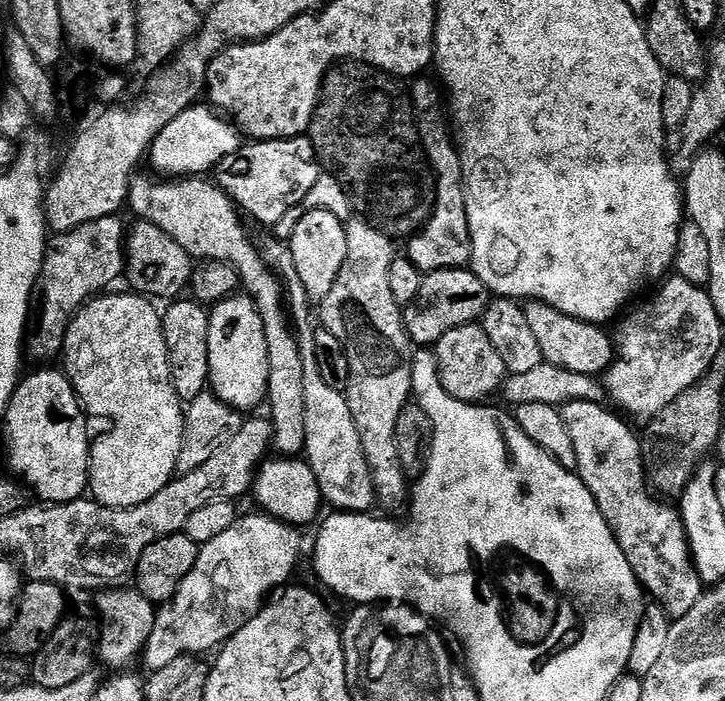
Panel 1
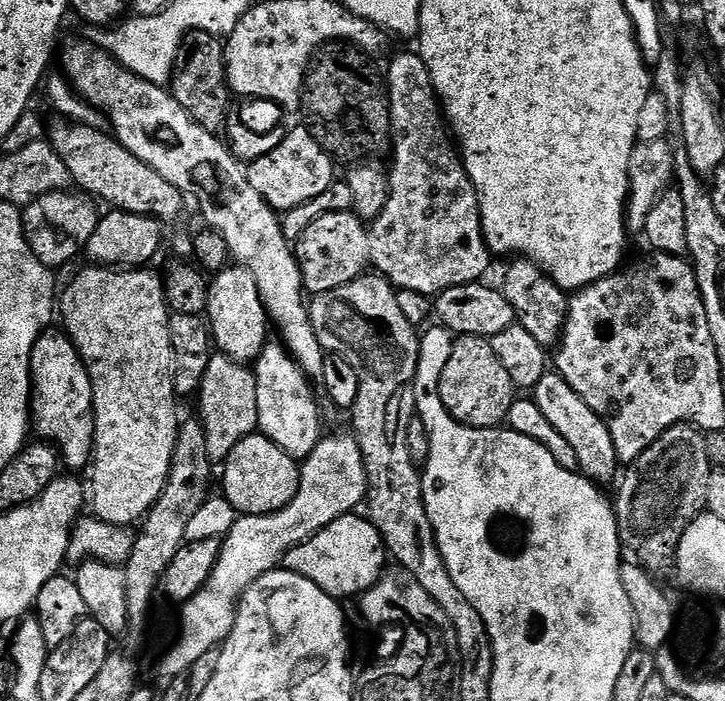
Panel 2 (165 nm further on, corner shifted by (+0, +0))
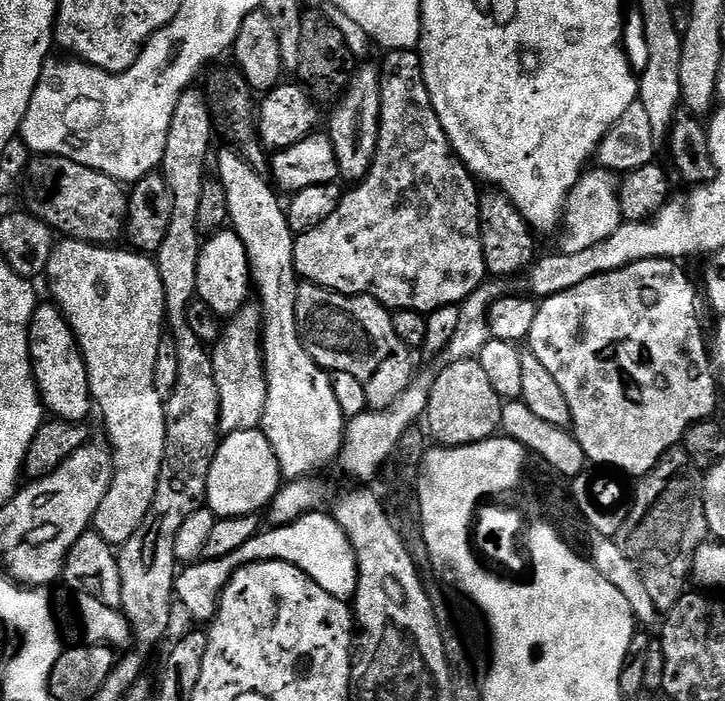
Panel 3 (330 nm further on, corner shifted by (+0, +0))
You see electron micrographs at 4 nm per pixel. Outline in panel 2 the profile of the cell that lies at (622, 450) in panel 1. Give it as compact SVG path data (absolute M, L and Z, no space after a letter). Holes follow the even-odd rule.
M559 374L546 375L542 382L538 382L534 399L538 410L546 414L550 426L554 426L554 430L558 430L558 434L562 434L566 442L570 442L574 454L578 454L578 469L583 475L600 486L604 486L607 480L617 479L618 461L610 430L602 422L602 418L598 418L598 414L594 414L594 410L590 410L590 406L586 406L586 402L582 402L578 394L574 394L574 390Z

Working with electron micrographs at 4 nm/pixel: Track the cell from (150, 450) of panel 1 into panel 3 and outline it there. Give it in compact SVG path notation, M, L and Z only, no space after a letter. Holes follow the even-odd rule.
M61 239L57 243L55 250L52 251L52 257L48 263L46 273L46 281L52 287L51 299L55 301L61 312L68 320L68 325L72 328L72 333L76 336L76 340L80 344L80 352L84 356L84 361L88 367L88 381L90 382L90 390L92 391L92 399L95 407L98 409L98 416L104 419L104 428L108 431L107 443L110 445L112 453L112 481L106 490L106 498L102 498L102 506L98 506L96 518L94 521L94 530L102 537L107 544L119 546L125 544L134 534L134 530L138 530L138 526L142 526L142 522L146 518L146 514L150 510L150 506L154 502L154 494L158 486L158 474L162 470L162 458L166 450L166 418L164 417L165 397L158 394L158 386L154 378L154 370L158 362L158 346L160 340L166 334L166 313L164 311L164 287L162 286L162 278L156 269L155 259L149 258L147 255L141 254L135 250L127 250L128 252L119 252L116 246L101 246L98 244L87 244L81 240Z

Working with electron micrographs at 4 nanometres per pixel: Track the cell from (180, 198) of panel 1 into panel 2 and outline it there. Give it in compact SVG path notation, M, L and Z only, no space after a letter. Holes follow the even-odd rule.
M56 118L56 120L47 125L46 139L51 144L52 149L59 154L66 168L71 174L73 185L83 193L108 203L115 211L126 213L142 214L143 216L152 216L161 223L167 224L179 218L180 206L186 201L185 193L180 192L177 187L170 185L162 175L150 166L136 158L134 154L122 146L115 135L103 132L103 127L93 126L91 124L78 124L67 118Z

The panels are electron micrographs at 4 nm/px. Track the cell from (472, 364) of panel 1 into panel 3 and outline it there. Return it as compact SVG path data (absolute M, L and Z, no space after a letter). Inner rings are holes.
M479 359L453 360L445 365L428 389L427 435L446 448L477 444L497 435L504 404L494 386L490 386L490 378L482 370Z

